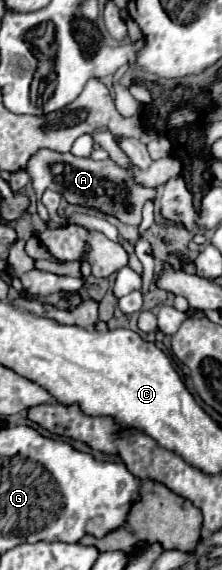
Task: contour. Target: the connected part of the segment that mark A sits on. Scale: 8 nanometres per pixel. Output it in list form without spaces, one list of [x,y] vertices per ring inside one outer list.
[[[42,148],[42,152],[36,152],[34,156],[30,156],[30,160],[26,164],[26,172],[30,176],[36,196],[42,196],[44,190],[56,190],[68,200],[68,204],[96,208],[100,212],[116,216],[124,224],[132,224],[132,226],[140,224],[144,202],[156,198],[156,188],[138,186],[128,176],[126,168],[120,168],[110,158],[96,162],[90,158],[78,158],[70,152],[54,152],[54,150]]]

